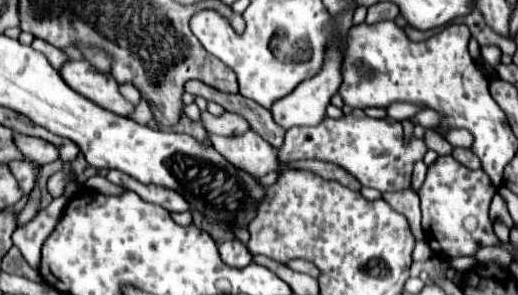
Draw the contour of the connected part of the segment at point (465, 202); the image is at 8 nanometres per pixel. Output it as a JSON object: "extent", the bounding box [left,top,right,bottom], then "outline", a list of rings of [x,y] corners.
{"extent":[419,155,499,259],"outline":[[[451,155],[437,157],[437,161],[429,165],[427,179],[419,189],[423,231],[431,249],[443,259],[453,259],[461,255],[473,255],[483,245],[497,245],[499,239],[489,221],[489,203],[495,193],[495,187],[481,169],[471,171]]]}

